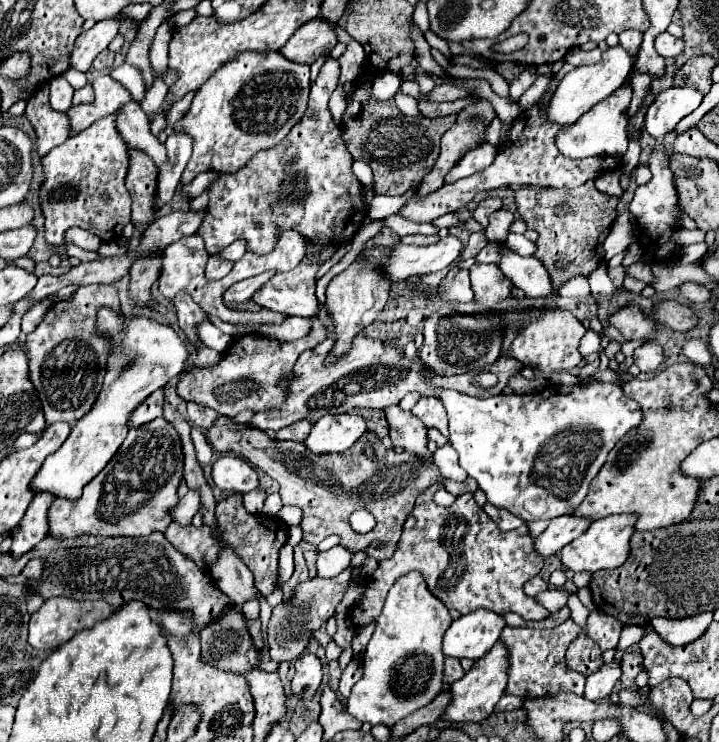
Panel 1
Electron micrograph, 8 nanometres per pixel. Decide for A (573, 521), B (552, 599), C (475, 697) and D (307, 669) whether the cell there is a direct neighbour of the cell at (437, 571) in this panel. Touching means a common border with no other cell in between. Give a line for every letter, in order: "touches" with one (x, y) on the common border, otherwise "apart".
A: touches (536, 550)
B: touches (542, 606)
C: apart
D: apart

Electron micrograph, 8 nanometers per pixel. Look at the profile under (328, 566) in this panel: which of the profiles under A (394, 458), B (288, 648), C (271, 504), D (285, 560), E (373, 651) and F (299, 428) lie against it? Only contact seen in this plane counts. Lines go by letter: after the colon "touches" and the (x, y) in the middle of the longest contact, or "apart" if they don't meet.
A: touches (346, 547)
B: touches (336, 575)
C: apart
D: apart
E: apart
F: apart

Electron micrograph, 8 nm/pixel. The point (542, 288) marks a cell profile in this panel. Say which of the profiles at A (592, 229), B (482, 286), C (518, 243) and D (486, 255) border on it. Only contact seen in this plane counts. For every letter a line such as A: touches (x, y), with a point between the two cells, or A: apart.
A: touches (542, 262)
B: touches (505, 275)
C: touches (516, 252)
D: touches (499, 252)

